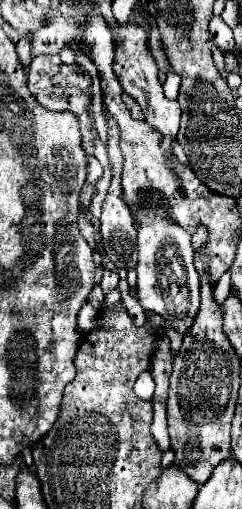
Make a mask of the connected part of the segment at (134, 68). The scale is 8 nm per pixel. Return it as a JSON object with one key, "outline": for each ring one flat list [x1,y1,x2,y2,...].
{"outline":[[121,24,119,30,113,32,117,50,115,50,115,62,113,62,113,70,119,76,119,82,123,86,123,90,135,98,135,102,141,106,143,114,145,114,145,122,149,126,153,126,159,134,161,134,161,146,165,148,165,160,171,160,171,148,177,140,177,132,179,132,179,122,181,122,181,108,177,102,167,100,163,96,163,86,157,78,159,68,155,66,155,60,149,56,147,52,147,32,141,26,131,26,131,24]]}

